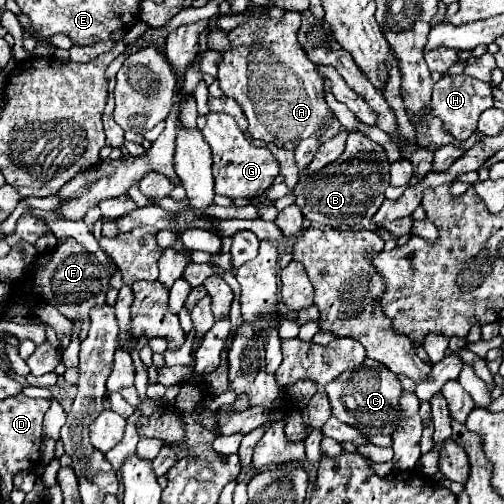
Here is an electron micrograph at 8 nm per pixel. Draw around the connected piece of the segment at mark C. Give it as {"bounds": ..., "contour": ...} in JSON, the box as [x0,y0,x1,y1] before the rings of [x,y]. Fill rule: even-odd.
{"bounds":[327,359,403,435],"contour":[[[367,359],[359,367],[341,373],[341,377],[333,379],[333,383],[327,383],[327,395],[333,409],[333,415],[357,429],[361,429],[367,435],[381,433],[391,435],[397,429],[397,421],[401,421],[401,407],[399,399],[403,395],[403,387],[397,375],[389,371],[379,361]]]}

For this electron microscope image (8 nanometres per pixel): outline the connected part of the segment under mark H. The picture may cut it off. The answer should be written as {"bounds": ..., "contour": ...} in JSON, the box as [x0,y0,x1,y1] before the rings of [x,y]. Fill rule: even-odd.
{"bounds":[433,75,493,139],"contour":[[[443,75],[435,85],[433,85],[433,113],[443,119],[445,129],[453,133],[457,139],[467,139],[475,129],[477,129],[477,119],[481,111],[493,107],[493,95],[491,95],[491,85],[485,81],[479,81],[475,77],[467,75]]]}

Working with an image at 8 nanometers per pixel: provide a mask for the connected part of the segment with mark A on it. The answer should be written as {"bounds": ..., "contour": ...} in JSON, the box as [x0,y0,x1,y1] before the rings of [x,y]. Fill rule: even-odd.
{"bounds":[219,11,343,147],"contour":[[[287,11],[283,21],[259,21],[251,19],[241,23],[229,33],[231,47],[223,51],[223,61],[219,63],[219,83],[225,97],[235,99],[247,115],[249,133],[255,139],[271,141],[277,147],[283,147],[283,137],[309,137],[315,131],[323,129],[321,141],[327,141],[343,131],[339,119],[333,115],[325,101],[325,87],[321,77],[317,77],[315,65],[309,61],[307,53],[301,49],[297,41],[297,31],[301,27],[299,13]]]}

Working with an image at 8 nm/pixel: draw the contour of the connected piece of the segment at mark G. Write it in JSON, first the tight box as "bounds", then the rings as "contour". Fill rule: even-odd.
{"bounds":[203,113,279,199],"contour":[[[207,113],[207,125],[203,129],[203,137],[213,153],[213,177],[215,177],[215,193],[231,199],[243,197],[251,199],[267,191],[273,179],[279,175],[279,163],[271,155],[267,147],[255,147],[241,133],[233,117],[221,113]]]}

